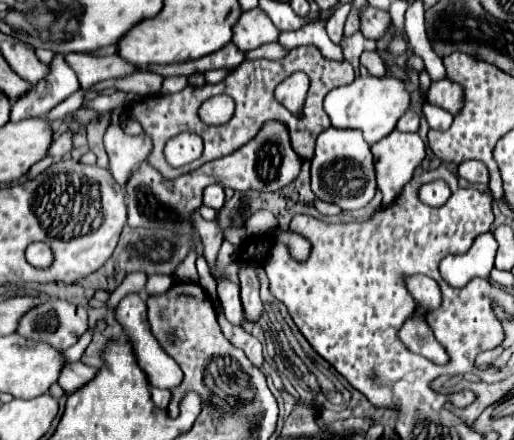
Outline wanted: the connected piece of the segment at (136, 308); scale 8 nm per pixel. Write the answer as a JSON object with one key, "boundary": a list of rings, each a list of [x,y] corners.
{"boundary":[[[138,294],[124,296],[120,300],[120,304],[114,308],[114,316],[116,316],[116,322],[122,324],[122,330],[128,336],[128,342],[132,344],[132,352],[134,352],[134,356],[138,360],[140,370],[146,374],[148,384],[152,388],[168,388],[168,390],[174,388],[176,384],[180,384],[182,372],[180,372],[178,364],[160,348],[160,344],[156,344],[156,338],[150,332],[150,324],[146,320],[146,304],[144,304],[144,300]]]}

